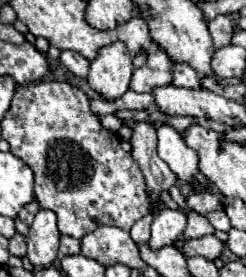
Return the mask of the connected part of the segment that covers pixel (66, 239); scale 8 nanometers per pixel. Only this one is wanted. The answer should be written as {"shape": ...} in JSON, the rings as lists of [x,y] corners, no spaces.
{"shape":[[[62,236],[60,238],[60,256],[68,256],[68,254],[80,254],[80,240],[72,236]]]}

